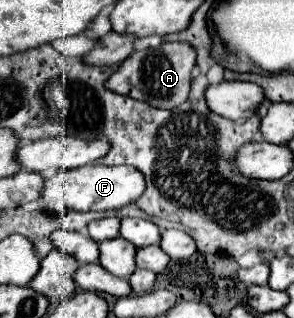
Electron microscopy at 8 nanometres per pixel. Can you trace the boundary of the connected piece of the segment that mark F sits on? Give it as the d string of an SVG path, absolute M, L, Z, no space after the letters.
M86 164L74 170L60 170L52 178L44 180L40 210L50 214L60 214L62 208L88 212L88 210L118 210L134 202L146 188L144 176L132 166L104 166L104 164Z

